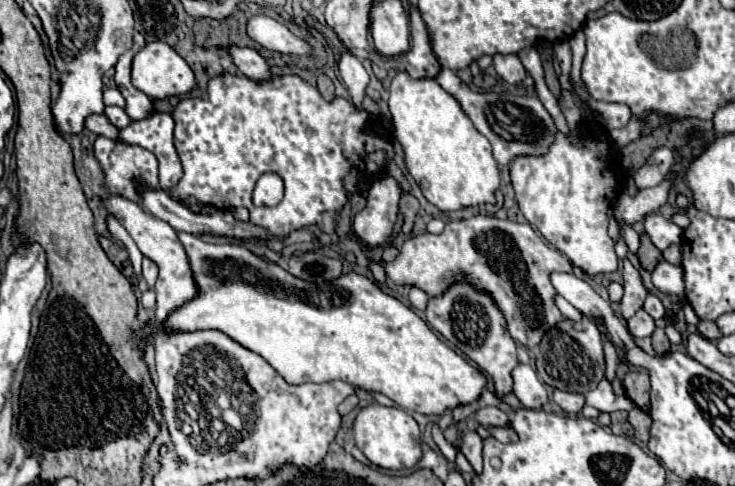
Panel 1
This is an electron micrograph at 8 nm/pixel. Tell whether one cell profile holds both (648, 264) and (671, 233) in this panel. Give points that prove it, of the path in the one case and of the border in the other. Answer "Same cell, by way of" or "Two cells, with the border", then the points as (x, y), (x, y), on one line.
Two cells, with the border (641, 231), (646, 232), (649, 235), (649, 238), (652, 240), (652, 243), (657, 247), (659, 253)

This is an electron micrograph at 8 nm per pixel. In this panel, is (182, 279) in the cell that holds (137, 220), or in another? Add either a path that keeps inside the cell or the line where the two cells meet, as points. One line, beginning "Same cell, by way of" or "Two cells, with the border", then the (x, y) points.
Same cell, by way of (157, 233), (173, 282)

